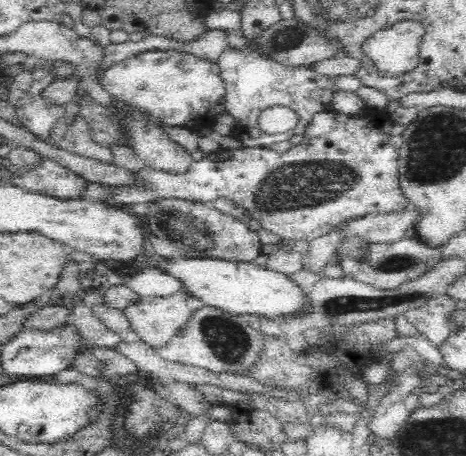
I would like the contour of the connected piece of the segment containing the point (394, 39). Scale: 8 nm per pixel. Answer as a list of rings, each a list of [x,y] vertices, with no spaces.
[[[402,23],[387,30],[379,32],[372,40],[366,42],[363,48],[366,57],[374,59],[374,65],[378,66],[378,71],[386,76],[401,76],[402,73],[408,73],[417,68],[419,64],[419,42],[423,36],[423,29],[420,25],[414,23]]]

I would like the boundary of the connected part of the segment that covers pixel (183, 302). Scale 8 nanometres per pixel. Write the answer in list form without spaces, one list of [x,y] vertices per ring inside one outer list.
[[[186,289],[167,297],[145,297],[124,309],[124,315],[130,320],[133,330],[140,341],[153,348],[162,348],[168,341],[179,334],[181,328],[194,318],[194,310],[189,304],[190,294]]]

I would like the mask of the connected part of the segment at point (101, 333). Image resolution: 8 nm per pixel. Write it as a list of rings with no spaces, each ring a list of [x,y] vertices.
[[[77,295],[72,298],[72,316],[70,321],[77,326],[77,330],[91,346],[117,350],[117,346],[124,342],[122,334],[116,334],[93,314],[89,300],[82,301]]]

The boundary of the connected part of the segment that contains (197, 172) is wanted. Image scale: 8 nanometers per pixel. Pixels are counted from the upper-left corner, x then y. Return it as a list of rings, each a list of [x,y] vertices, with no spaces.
[[[364,107],[358,114],[335,113],[334,130],[326,136],[313,138],[306,136],[298,145],[286,152],[275,151],[267,147],[243,147],[232,149],[229,160],[214,160],[211,157],[191,162],[186,173],[171,174],[144,167],[138,175],[145,179],[145,187],[113,187],[105,200],[116,205],[129,206],[138,203],[157,203],[162,199],[184,199],[206,203],[216,198],[230,198],[243,206],[251,219],[257,220],[262,228],[278,234],[286,240],[311,241],[328,234],[334,224],[357,219],[370,213],[388,213],[404,210],[410,205],[402,192],[399,180],[399,154],[390,142],[394,122],[391,111]]]

